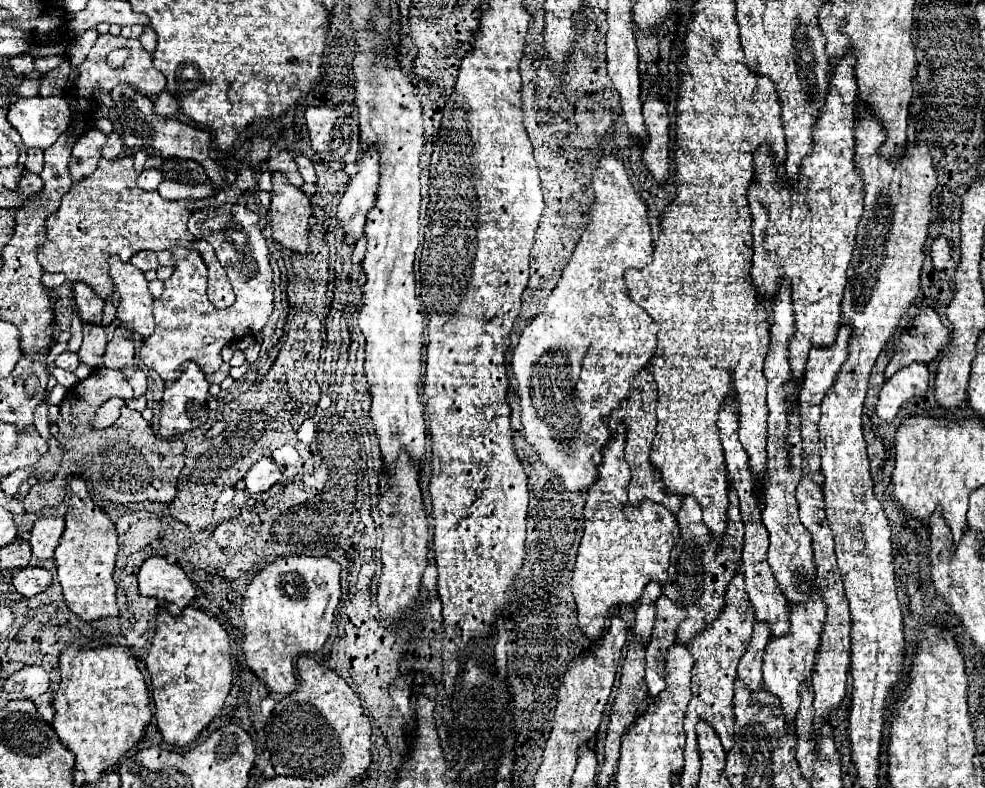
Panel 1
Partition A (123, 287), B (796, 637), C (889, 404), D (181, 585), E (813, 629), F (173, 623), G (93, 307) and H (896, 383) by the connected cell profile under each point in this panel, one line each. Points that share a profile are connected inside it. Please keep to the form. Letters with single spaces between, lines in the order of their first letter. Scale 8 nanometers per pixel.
A
B E
C H
D
F
G

